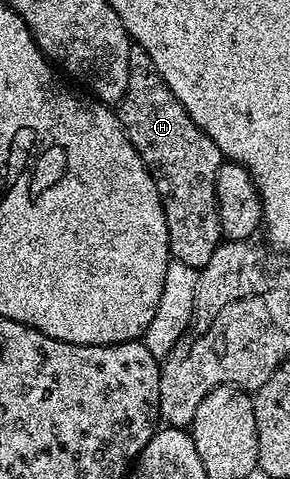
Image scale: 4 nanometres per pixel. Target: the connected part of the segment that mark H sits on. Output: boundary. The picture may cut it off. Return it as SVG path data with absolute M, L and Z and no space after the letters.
M135 44L129 47L127 92L115 113L127 140L139 152L151 180L155 180L167 220L170 255L200 272L223 241L215 196L215 176L223 161L220 148L187 116L187 108L175 100L175 92L167 88L151 56Z

